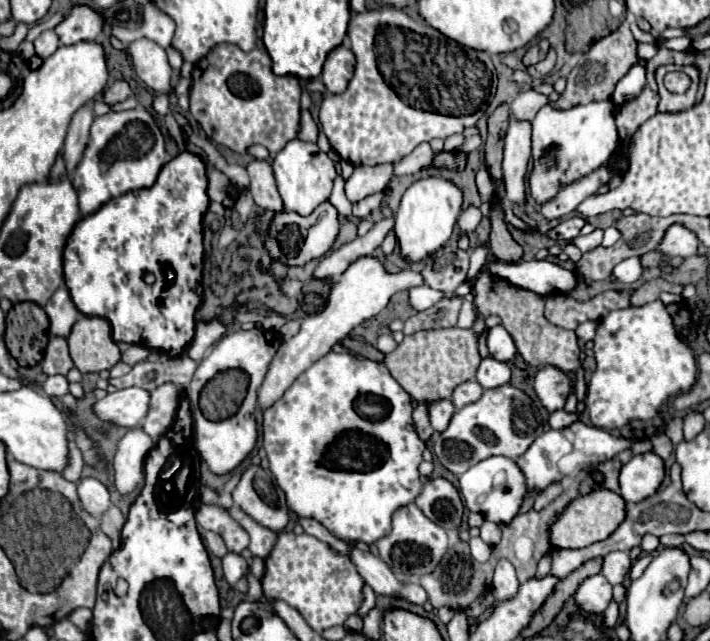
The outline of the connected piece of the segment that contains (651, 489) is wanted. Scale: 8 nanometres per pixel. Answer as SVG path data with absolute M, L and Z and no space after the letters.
M639 454L633 456L631 462L627 462L621 468L619 484L621 484L621 496L627 502L641 502L657 492L665 478L665 464L663 460L653 454Z

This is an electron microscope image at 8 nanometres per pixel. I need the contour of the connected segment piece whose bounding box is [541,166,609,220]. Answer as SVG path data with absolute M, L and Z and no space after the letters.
M601 166L597 170L593 170L591 174L571 182L571 184L565 184L559 188L557 196L547 200L541 208L543 216L547 220L557 220L557 218L563 218L571 212L575 212L575 208L591 194L597 192L597 188L605 186L609 182L609 168L607 166Z

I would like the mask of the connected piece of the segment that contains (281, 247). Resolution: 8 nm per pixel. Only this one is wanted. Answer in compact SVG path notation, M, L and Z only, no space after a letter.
M323 202L319 204L309 216L299 216L297 212L277 212L273 218L279 218L279 238L283 234L283 244L275 244L273 240L267 240L267 250L265 250L270 260L279 260L285 266L305 266L307 262L325 256L333 244L335 238L339 234L339 212L335 210L335 206L331 202Z

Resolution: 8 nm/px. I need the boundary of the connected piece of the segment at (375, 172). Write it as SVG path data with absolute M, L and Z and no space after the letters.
M393 164L355 166L353 174L345 180L345 196L349 202L359 202L369 194L381 192L393 176Z

